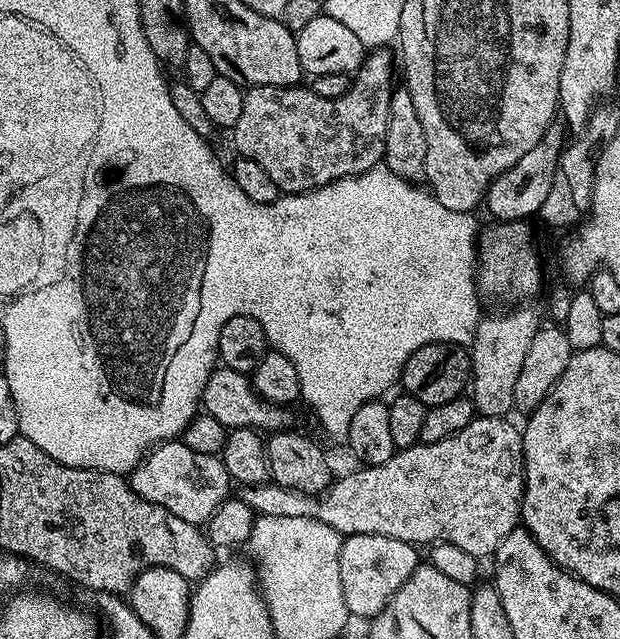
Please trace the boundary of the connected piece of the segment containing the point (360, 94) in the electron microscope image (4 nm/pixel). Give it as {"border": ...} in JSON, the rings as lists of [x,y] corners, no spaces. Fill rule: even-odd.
{"border":[[[390,48],[370,50],[364,56],[358,73],[351,77],[351,86],[345,91],[345,95],[341,95],[337,99],[325,99],[321,95],[315,93],[314,88],[307,87],[265,87],[253,86],[248,88],[243,94],[243,102],[241,103],[241,115],[237,119],[233,130],[235,136],[235,153],[245,159],[253,159],[253,163],[258,163],[273,179],[273,183],[277,183],[280,194],[289,193],[308,193],[310,189],[319,189],[323,185],[332,185],[337,179],[345,179],[346,177],[355,177],[358,173],[364,173],[375,168],[383,160],[383,148],[385,147],[385,131],[389,127],[389,99],[391,98],[391,90],[393,82],[391,80],[397,77],[397,65],[391,62]]]}

